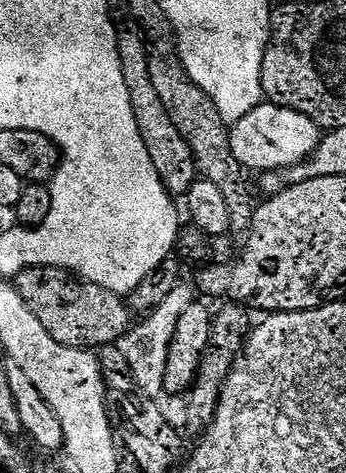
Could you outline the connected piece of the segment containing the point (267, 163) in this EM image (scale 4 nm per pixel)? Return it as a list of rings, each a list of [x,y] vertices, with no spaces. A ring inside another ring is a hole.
[[[269,102],[258,104],[256,110],[244,114],[244,118],[230,128],[232,154],[236,154],[243,168],[255,168],[258,174],[285,170],[306,160],[316,150],[319,139],[320,129],[316,122],[312,122],[312,118]]]

